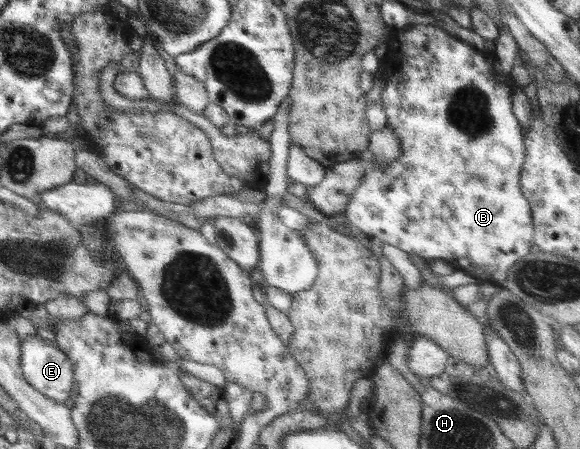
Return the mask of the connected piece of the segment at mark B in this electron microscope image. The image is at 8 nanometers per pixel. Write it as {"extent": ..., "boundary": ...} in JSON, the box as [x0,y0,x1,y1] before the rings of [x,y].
{"extent":[345,24,534,284],"boundary":[[[429,24],[429,51],[419,49],[419,55],[413,57],[413,61],[405,61],[405,67],[399,67],[386,77],[380,103],[388,125],[397,135],[401,143],[401,156],[386,163],[384,169],[373,167],[365,171],[361,184],[357,186],[351,201],[347,204],[345,218],[355,227],[361,229],[369,238],[377,238],[382,243],[398,247],[407,253],[411,252],[426,258],[428,261],[442,259],[457,270],[469,273],[480,283],[503,284],[507,277],[507,271],[518,263],[525,255],[531,252],[531,244],[534,242],[534,229],[532,224],[532,211],[529,201],[525,199],[520,189],[520,174],[525,159],[525,145],[523,143],[522,126],[517,117],[512,113],[512,86],[509,85],[509,75],[505,75],[503,69],[495,57],[487,52],[479,51],[471,44],[461,41],[449,34],[449,29],[443,29],[437,25]]]}

